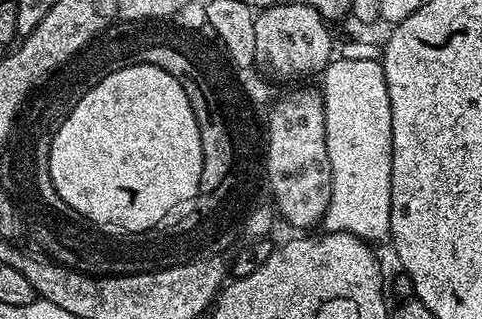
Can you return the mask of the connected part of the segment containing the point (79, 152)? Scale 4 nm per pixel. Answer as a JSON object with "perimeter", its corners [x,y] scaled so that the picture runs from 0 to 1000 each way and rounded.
{"perimeter":[[[276,204],[255,210],[214,251],[193,260],[170,288],[156,335],[139,361],[139,373],[122,398],[108,445],[104,492],[106,574],[114,599],[166,680],[183,680],[187,693],[212,712],[278,712],[317,718],[322,699],[344,674],[346,661],[388,636],[388,624],[415,608],[415,539],[421,533],[421,461],[415,455],[413,392],[407,386],[405,351],[390,317],[388,285],[346,229],[326,207]]]}

